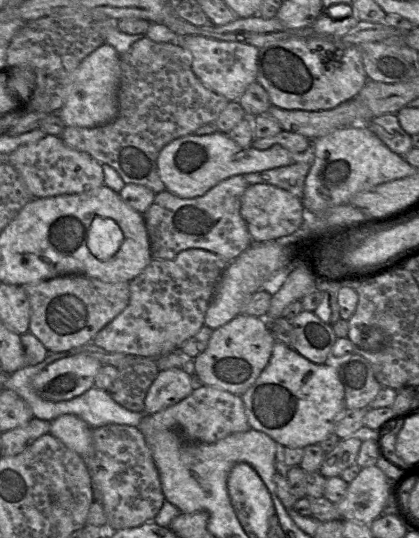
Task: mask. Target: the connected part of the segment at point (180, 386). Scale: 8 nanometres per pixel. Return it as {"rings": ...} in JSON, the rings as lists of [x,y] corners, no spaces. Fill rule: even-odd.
{"rings":[[[177,367],[162,370],[145,398],[144,415],[153,415],[188,397],[196,386],[194,376]]]}

